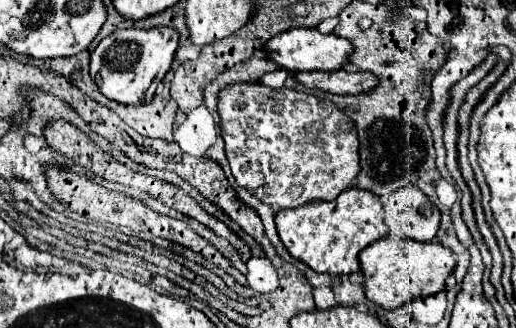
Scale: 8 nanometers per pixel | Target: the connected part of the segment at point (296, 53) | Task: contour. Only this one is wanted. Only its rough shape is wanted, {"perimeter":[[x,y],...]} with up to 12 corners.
{"perimeter":[[317,29],[283,31],[265,49],[291,73],[335,71],[349,41]]}

